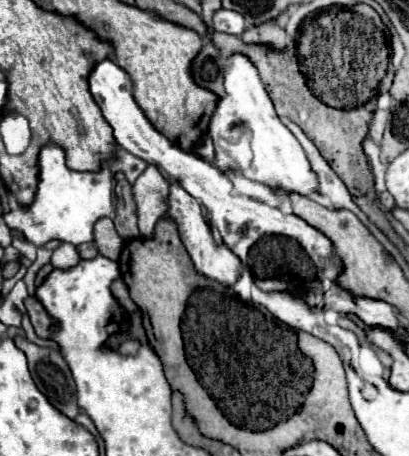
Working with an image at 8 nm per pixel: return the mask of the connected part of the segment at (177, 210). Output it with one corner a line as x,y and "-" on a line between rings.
171,185
171,193
169,193
169,211
167,215
177,223
179,227
179,235
181,235
181,241
195,265
195,269
213,279
213,281
219,281
221,285
235,285
235,281
241,277
241,261
237,255
233,255
229,249
225,249
225,245
217,245
215,239
213,239
213,233
203,217
203,211
201,211
201,205
199,201
195,201
183,187
179,185

